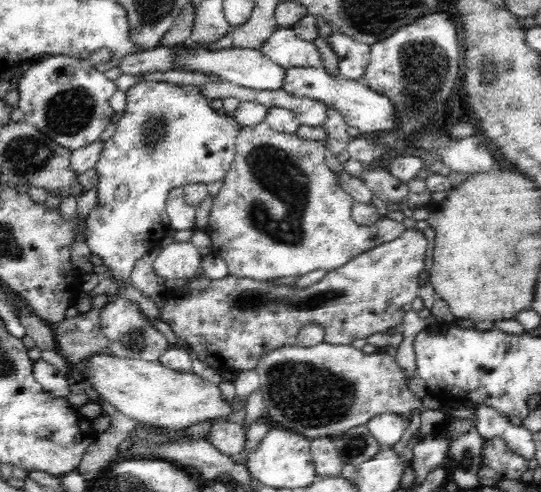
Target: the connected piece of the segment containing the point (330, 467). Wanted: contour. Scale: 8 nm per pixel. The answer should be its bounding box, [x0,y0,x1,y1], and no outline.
[310,438,345,476]

